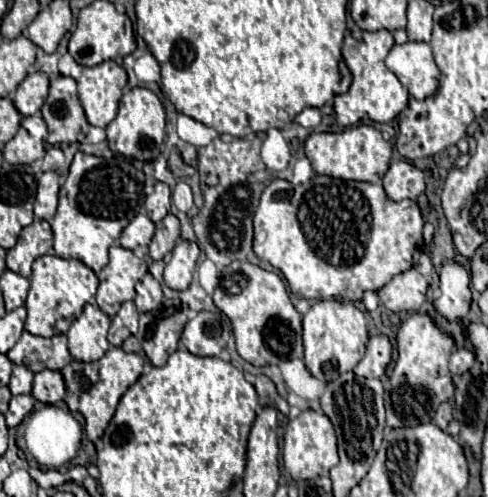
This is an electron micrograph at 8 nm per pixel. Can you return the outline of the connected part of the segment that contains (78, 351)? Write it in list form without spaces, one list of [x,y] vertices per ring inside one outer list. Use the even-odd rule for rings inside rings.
[[[85,305],[81,317],[67,331],[71,357],[81,363],[99,361],[109,349],[109,327],[111,319],[99,307]]]

